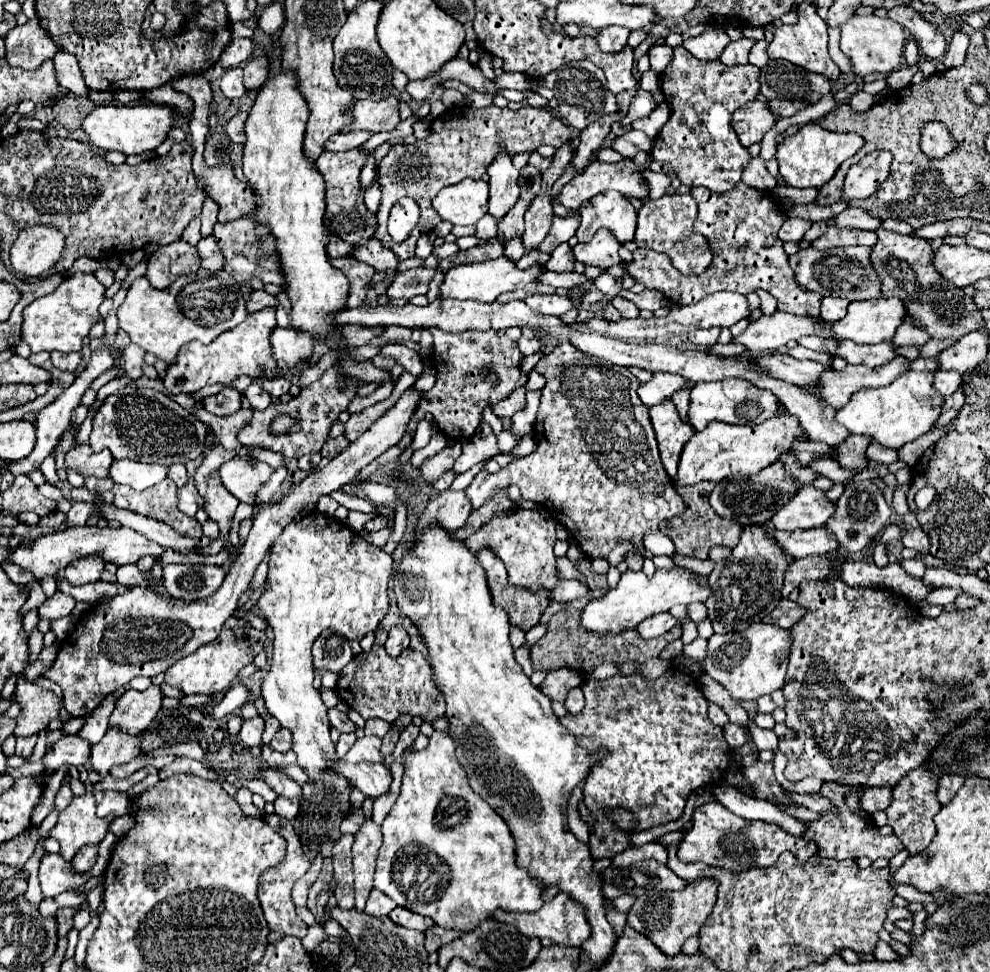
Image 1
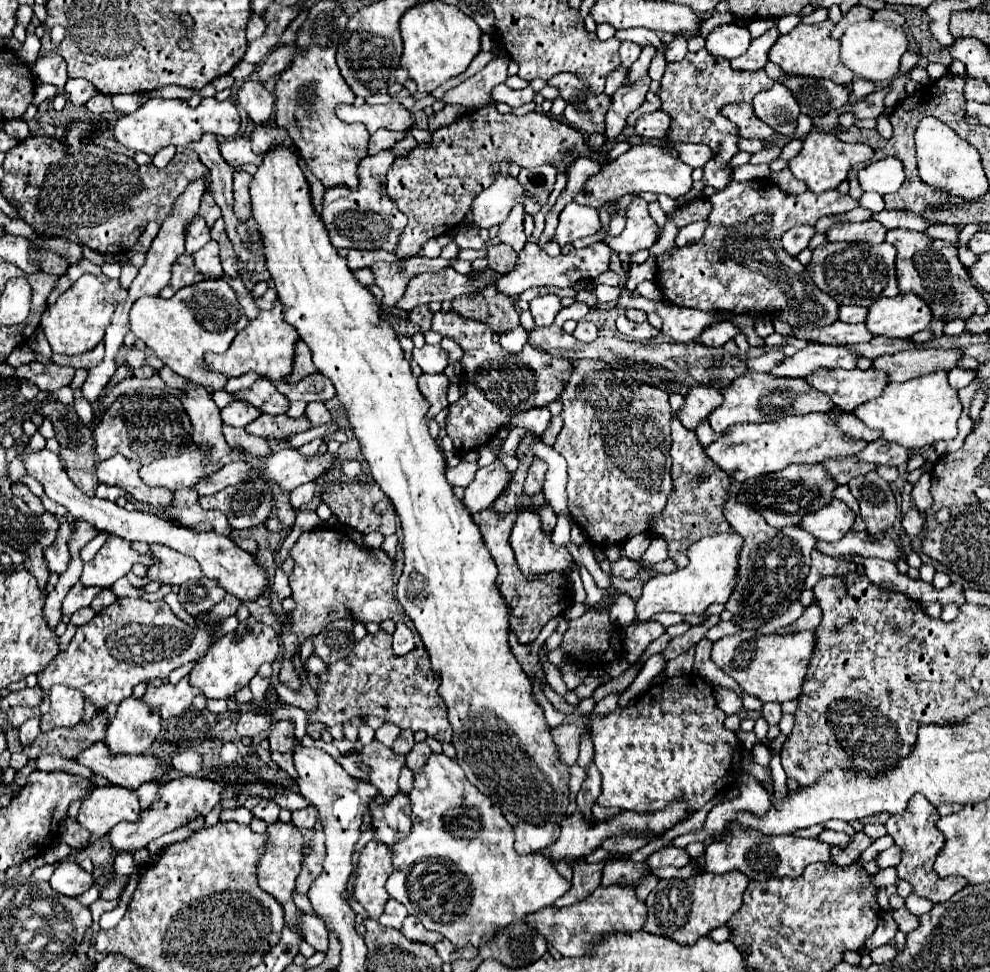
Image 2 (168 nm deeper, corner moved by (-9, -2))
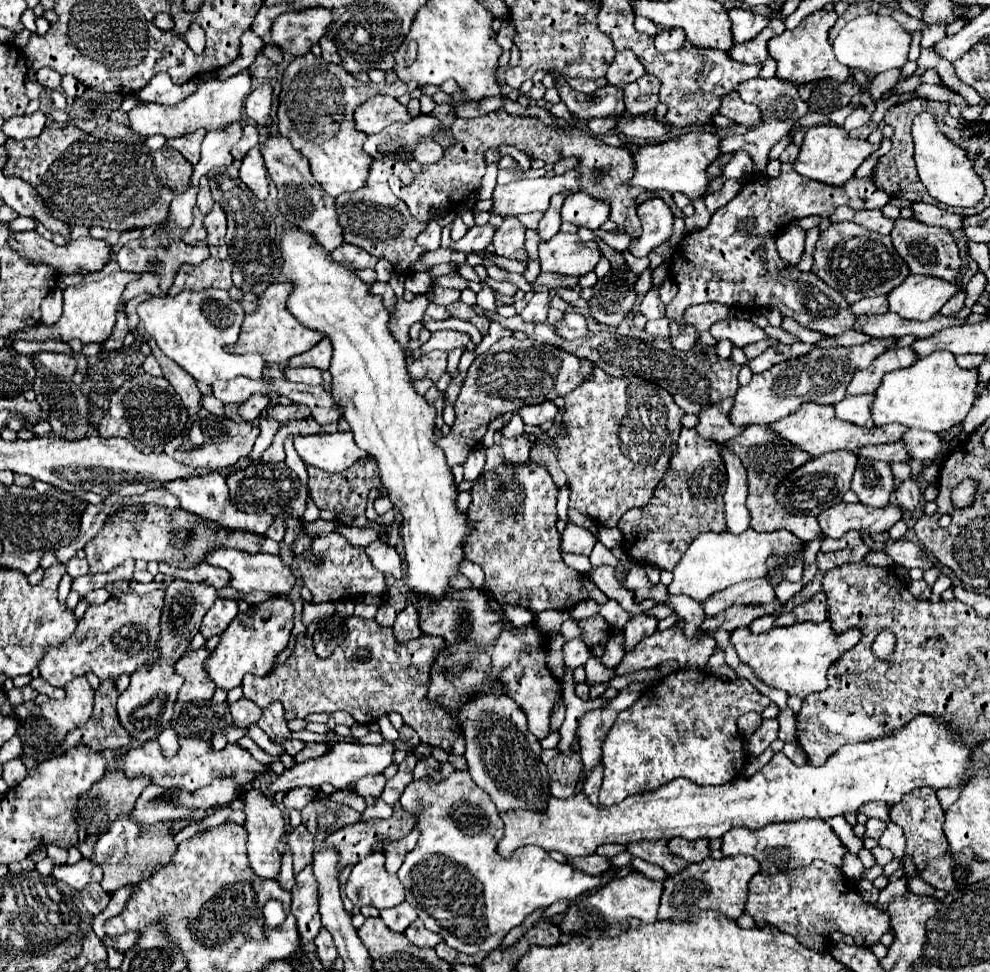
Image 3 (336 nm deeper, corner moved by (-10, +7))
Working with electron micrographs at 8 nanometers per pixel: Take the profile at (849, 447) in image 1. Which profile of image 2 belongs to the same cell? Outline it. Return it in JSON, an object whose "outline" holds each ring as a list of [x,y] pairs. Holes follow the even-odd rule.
{"outline":[[[842,413],[842,417],[838,417],[836,425],[850,437],[854,439],[864,439],[864,441],[876,441],[880,437],[878,431],[868,429],[866,425],[862,425],[862,421],[858,421],[858,417],[854,417],[854,413]]]}

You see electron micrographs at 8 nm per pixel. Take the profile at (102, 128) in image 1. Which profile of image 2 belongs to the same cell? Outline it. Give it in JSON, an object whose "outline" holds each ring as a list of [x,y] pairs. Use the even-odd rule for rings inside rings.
{"outline":[[[148,99],[138,111],[122,115],[114,127],[114,137],[118,143],[132,151],[144,151],[156,155],[160,149],[174,145],[184,147],[192,141],[200,141],[204,133],[216,133],[222,137],[234,137],[240,129],[240,113],[232,99],[216,101],[202,99],[198,107],[190,107],[184,99]]]}

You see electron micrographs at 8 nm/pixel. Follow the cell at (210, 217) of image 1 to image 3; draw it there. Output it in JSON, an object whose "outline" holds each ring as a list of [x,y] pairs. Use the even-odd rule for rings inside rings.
{"outline":[[[203,176],[199,182],[199,196],[197,196],[197,206],[199,206],[199,210],[203,212],[203,214],[207,214],[207,212],[211,212],[211,208],[213,208],[214,200],[212,198],[211,190],[209,187],[209,181],[206,176]]]}

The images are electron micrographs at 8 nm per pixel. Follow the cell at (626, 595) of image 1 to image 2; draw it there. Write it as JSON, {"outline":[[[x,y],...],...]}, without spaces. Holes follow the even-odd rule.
{"outline":[[[722,533],[702,537],[692,545],[692,561],[676,573],[654,575],[644,587],[636,603],[636,621],[646,621],[654,613],[696,613],[702,615],[712,603],[726,603],[738,583],[738,559],[742,553],[742,537],[736,533]]]}

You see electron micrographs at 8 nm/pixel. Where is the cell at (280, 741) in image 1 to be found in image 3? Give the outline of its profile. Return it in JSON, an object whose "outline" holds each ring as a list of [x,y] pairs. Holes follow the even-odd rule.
{"outline":[[[279,702],[267,706],[257,724],[269,738],[287,738],[291,734],[289,726],[287,726],[285,710],[283,710],[283,706]]]}

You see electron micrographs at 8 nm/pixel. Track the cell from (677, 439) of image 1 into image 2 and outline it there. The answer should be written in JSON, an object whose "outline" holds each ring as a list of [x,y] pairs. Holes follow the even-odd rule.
{"outline":[[[676,417],[672,419],[672,449],[670,449],[670,453],[672,453],[672,459],[674,459],[674,465],[672,465],[672,493],[666,501],[666,509],[658,517],[652,517],[648,533],[654,533],[654,537],[666,539],[668,557],[676,563],[676,569],[684,569],[684,565],[688,563],[686,551],[692,543],[696,543],[698,539],[702,539],[706,535],[718,535],[718,533],[730,531],[730,525],[728,525],[728,521],[722,513],[722,507],[728,499],[728,487],[730,487],[732,479],[730,479],[730,475],[722,473],[722,469],[716,469],[716,465],[706,457],[706,453],[702,453],[702,447],[696,439],[696,433],[688,431]]]}

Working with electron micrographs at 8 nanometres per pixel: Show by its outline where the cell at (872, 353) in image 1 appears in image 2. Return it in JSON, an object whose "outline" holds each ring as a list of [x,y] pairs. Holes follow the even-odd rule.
{"outline":[[[808,345],[786,357],[770,373],[776,377],[806,377],[818,369],[854,369],[858,355],[836,345]]]}

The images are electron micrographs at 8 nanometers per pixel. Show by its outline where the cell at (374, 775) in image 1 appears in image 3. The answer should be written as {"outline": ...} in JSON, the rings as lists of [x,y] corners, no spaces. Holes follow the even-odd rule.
{"outline":[[[413,826],[413,830],[405,836],[405,838],[399,838],[399,840],[389,840],[385,844],[385,858],[387,858],[387,872],[395,874],[399,870],[399,866],[403,864],[403,856],[417,844],[417,838],[419,838],[419,830],[417,826]]]}

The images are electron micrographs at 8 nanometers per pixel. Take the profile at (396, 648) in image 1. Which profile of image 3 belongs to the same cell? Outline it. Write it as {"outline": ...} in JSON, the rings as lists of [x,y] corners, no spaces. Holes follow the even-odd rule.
{"outline":[[[407,606],[405,610],[401,610],[397,614],[393,630],[395,630],[395,638],[399,642],[409,642],[409,640],[413,640],[413,638],[417,638],[421,634],[419,612],[415,610],[415,606]]]}

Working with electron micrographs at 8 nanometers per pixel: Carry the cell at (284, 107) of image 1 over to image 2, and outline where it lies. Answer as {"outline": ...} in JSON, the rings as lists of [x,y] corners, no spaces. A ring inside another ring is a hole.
{"outline":[[[278,147],[278,149],[272,149],[266,157],[264,157],[264,163],[258,167],[254,179],[252,179],[252,185],[250,185],[250,195],[252,195],[252,213],[254,213],[254,219],[258,223],[258,233],[262,235],[262,241],[264,241],[264,253],[266,253],[266,267],[272,275],[272,281],[274,281],[274,289],[278,291],[278,299],[280,303],[284,305],[284,321],[290,323],[300,339],[312,349],[312,359],[314,359],[314,365],[318,367],[318,371],[322,375],[326,375],[334,389],[336,389],[336,395],[338,395],[338,401],[348,417],[348,423],[350,423],[350,429],[354,433],[354,437],[360,441],[360,451],[366,459],[366,463],[370,465],[370,473],[374,477],[374,481],[378,483],[378,487],[384,491],[384,495],[388,495],[388,499],[392,501],[394,509],[396,509],[396,515],[400,517],[400,525],[402,525],[402,551],[404,551],[404,569],[402,569],[402,575],[398,579],[398,585],[396,585],[396,599],[402,603],[404,607],[404,613],[412,619],[416,631],[420,633],[422,637],[422,643],[430,655],[430,661],[432,661],[432,669],[440,675],[440,695],[448,707],[448,721],[450,721],[450,727],[454,731],[454,737],[452,737],[452,745],[456,749],[456,757],[458,757],[458,765],[464,769],[468,781],[484,795],[488,795],[492,801],[496,801],[496,805],[500,807],[502,815],[506,817],[506,821],[514,827],[514,849],[518,855],[528,855],[528,853],[540,853],[542,847],[548,847],[550,845],[550,827],[560,827],[560,815],[564,815],[566,807],[568,807],[568,793],[562,789],[566,783],[568,783],[568,767],[564,763],[560,763],[558,759],[558,753],[556,753],[556,745],[552,741],[552,735],[550,735],[550,729],[546,725],[546,719],[544,719],[544,713],[542,709],[536,705],[534,697],[532,697],[532,685],[530,685],[530,679],[528,675],[522,671],[520,663],[516,661],[516,657],[512,655],[510,647],[508,647],[508,629],[510,629],[510,609],[506,607],[502,595],[498,593],[496,589],[496,563],[492,561],[486,545],[484,545],[484,539],[480,535],[480,529],[478,525],[474,525],[472,521],[472,515],[468,513],[468,509],[462,505],[462,501],[452,493],[452,485],[448,483],[446,479],[446,459],[444,459],[444,453],[440,449],[440,445],[436,443],[436,439],[430,435],[428,431],[428,419],[426,419],[426,413],[428,413],[428,401],[424,399],[424,395],[418,391],[416,387],[416,377],[412,375],[410,371],[410,363],[404,359],[404,353],[402,353],[402,347],[400,347],[400,341],[398,341],[398,335],[394,331],[394,327],[388,323],[388,321],[382,321],[382,315],[380,315],[380,305],[376,301],[376,297],[370,293],[370,289],[366,289],[366,285],[362,285],[354,273],[348,269],[346,265],[346,259],[338,255],[338,251],[332,247],[330,243],[330,237],[328,237],[328,231],[324,229],[324,223],[322,219],[314,213],[314,207],[312,207],[312,199],[310,199],[310,191],[308,191],[308,183],[302,175],[302,169],[298,167],[296,163],[296,157],[286,149],[286,147]]]}

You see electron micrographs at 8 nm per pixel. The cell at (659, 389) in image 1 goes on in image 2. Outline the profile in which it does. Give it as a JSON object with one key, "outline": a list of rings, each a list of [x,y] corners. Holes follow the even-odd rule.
{"outline":[[[694,385],[690,387],[690,393],[686,395],[686,403],[684,403],[684,409],[680,411],[680,423],[694,431],[700,421],[708,419],[708,415],[718,407],[722,405],[722,395],[706,385]]]}

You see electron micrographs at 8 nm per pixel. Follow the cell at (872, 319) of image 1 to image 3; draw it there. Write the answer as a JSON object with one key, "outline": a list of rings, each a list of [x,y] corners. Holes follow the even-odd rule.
{"outline":[[[907,276],[905,282],[887,294],[889,312],[907,320],[929,320],[959,290],[957,284],[929,276]]]}

